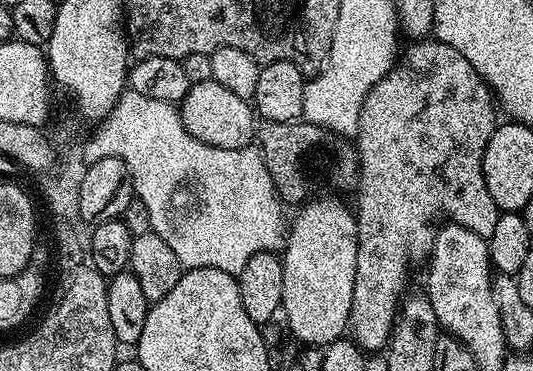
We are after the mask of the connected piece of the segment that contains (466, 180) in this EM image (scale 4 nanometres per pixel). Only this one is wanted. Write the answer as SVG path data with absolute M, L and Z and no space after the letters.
M417 39L412 42L413 46L405 54L396 58L395 64L379 83L375 83L366 93L361 110L359 111L359 123L357 124L357 135L355 138L355 148L357 150L357 163L359 172L357 174L357 205L355 204L355 216L357 219L357 266L355 267L355 291L351 299L351 315L349 316L348 332L352 340L356 341L365 351L381 351L388 346L389 336L393 333L393 325L397 322L399 306L406 292L405 284L409 281L409 264L412 261L424 262L433 251L433 234L435 226L438 224L437 217L445 216L454 225L462 225L475 235L486 239L495 231L495 223L499 216L499 210L495 199L491 199L491 191L487 191L487 183L483 179L483 151L491 139L493 130L499 124L497 118L498 110L495 108L495 98L475 67L455 51L447 43L436 39Z

